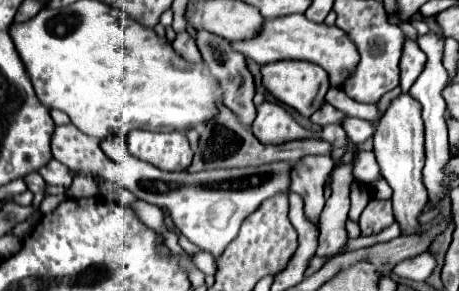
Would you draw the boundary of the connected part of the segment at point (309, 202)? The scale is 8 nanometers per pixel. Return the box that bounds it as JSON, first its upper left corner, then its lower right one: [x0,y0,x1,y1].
[289,156,333,222]

